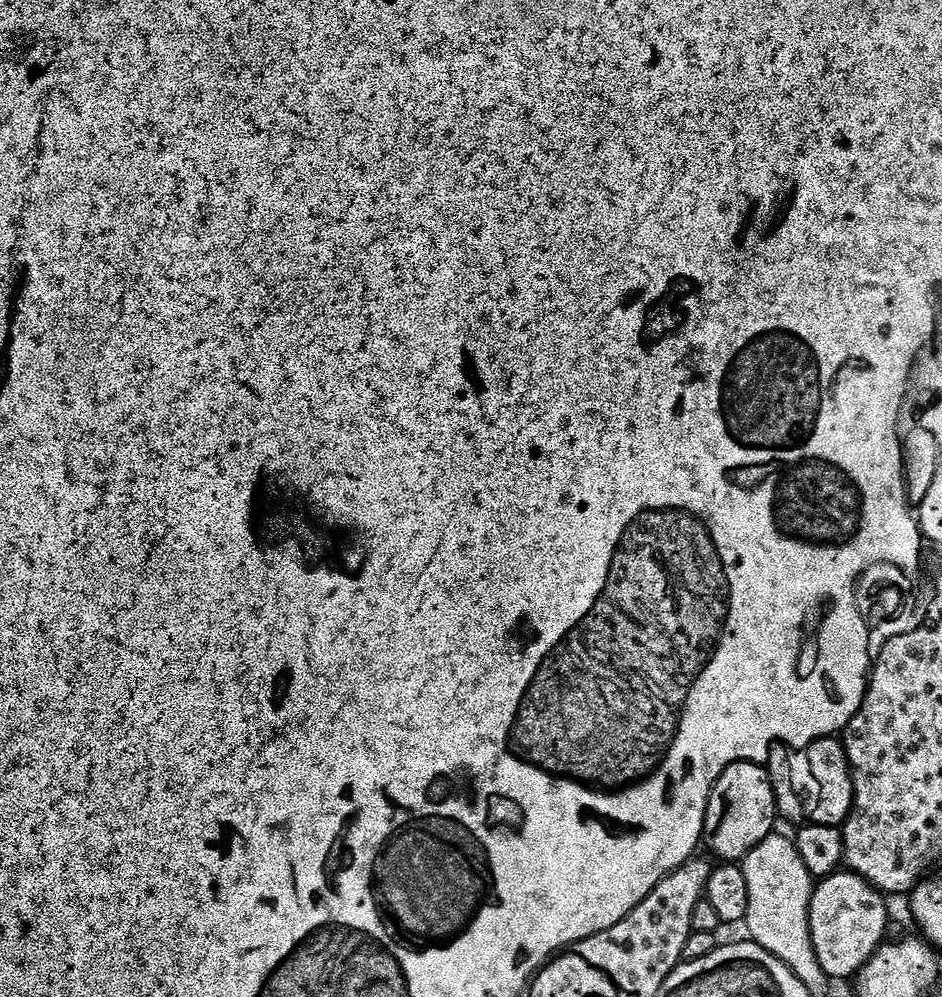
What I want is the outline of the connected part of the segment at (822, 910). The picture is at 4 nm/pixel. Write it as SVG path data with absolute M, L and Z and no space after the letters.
M837 870L831 876L825 876L815 885L808 911L808 929L812 935L814 954L822 970L833 981L855 977L864 967L877 948L885 943L888 932L888 908L884 905L885 897L880 889L873 888L868 881L851 870Z

